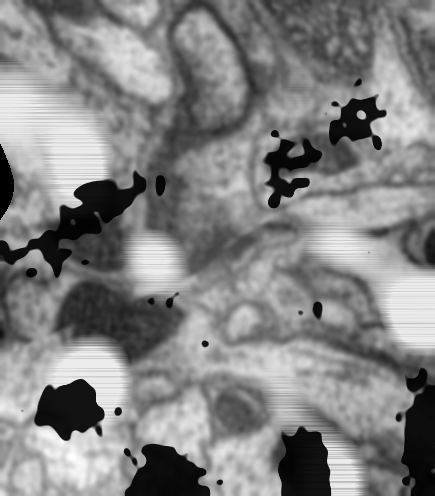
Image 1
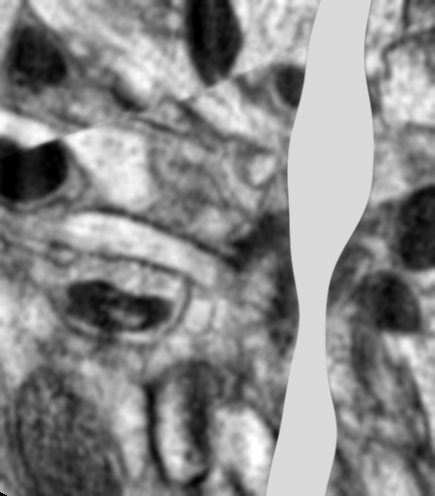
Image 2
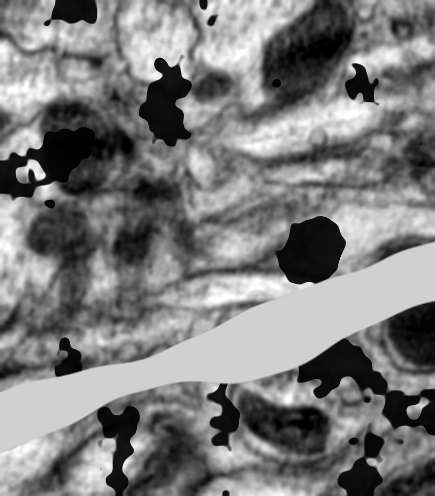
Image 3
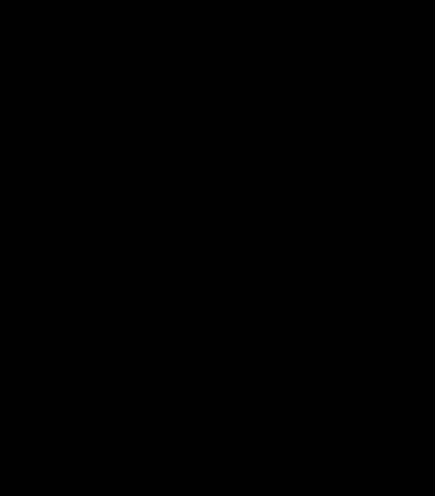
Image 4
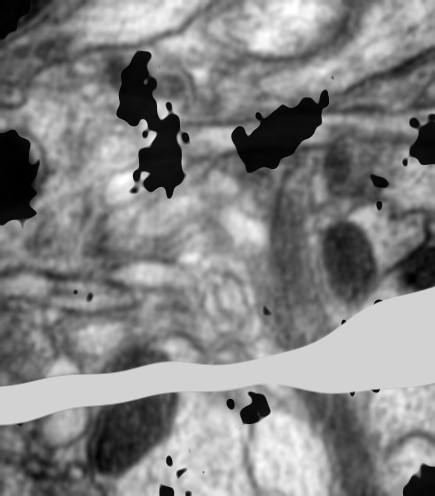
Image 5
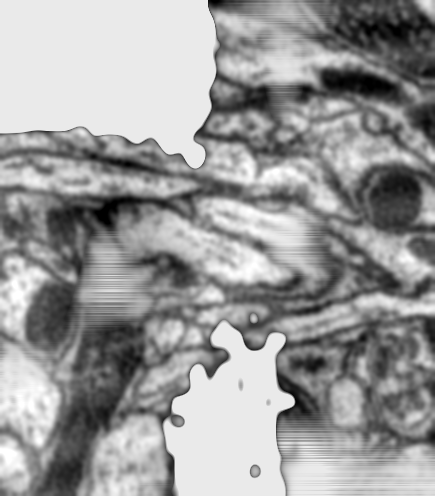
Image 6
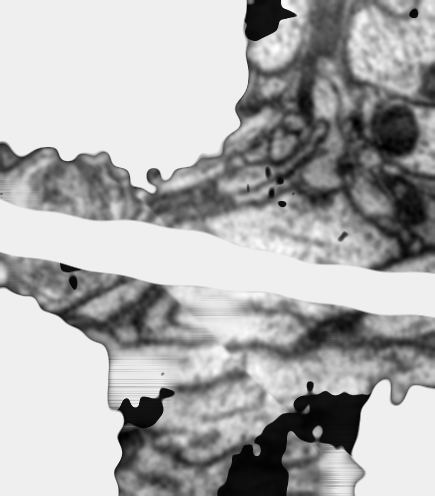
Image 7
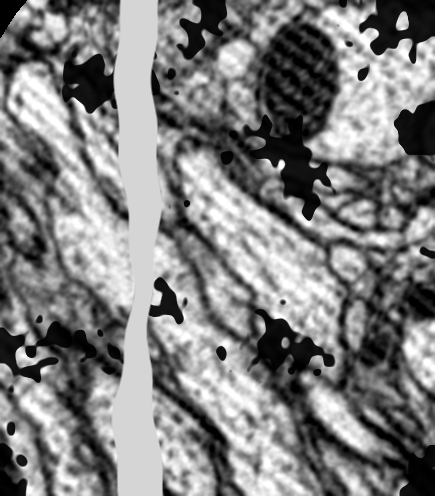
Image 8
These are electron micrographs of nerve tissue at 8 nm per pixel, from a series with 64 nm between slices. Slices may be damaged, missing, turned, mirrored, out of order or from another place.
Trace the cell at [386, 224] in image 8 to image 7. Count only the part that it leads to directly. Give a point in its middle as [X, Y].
[293, 122]

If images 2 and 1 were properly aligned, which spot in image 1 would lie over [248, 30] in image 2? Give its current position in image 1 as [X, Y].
[269, 472]

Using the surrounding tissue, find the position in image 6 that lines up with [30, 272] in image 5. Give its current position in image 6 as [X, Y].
[374, 291]

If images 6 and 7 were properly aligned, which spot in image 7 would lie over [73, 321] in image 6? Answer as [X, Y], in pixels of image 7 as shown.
[373, 135]

